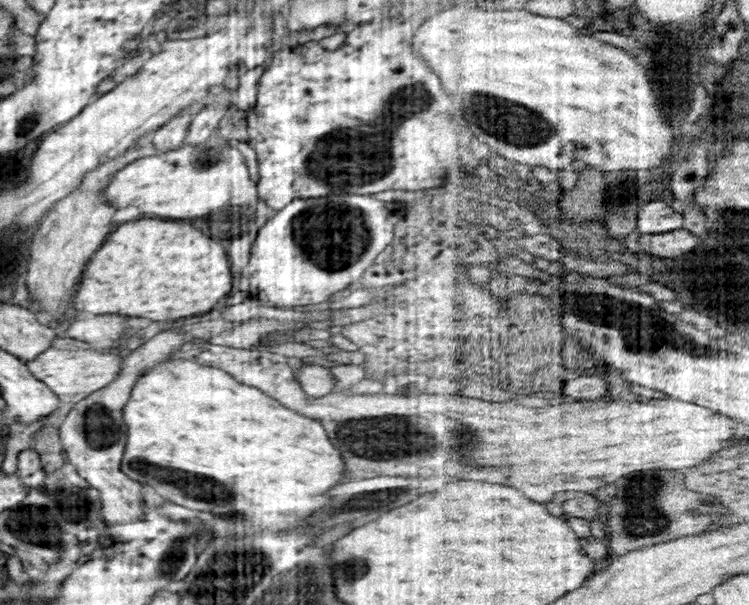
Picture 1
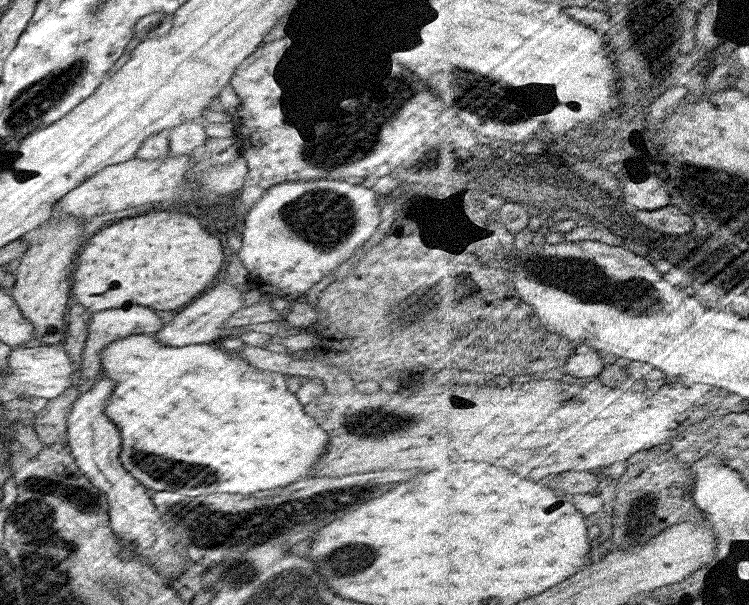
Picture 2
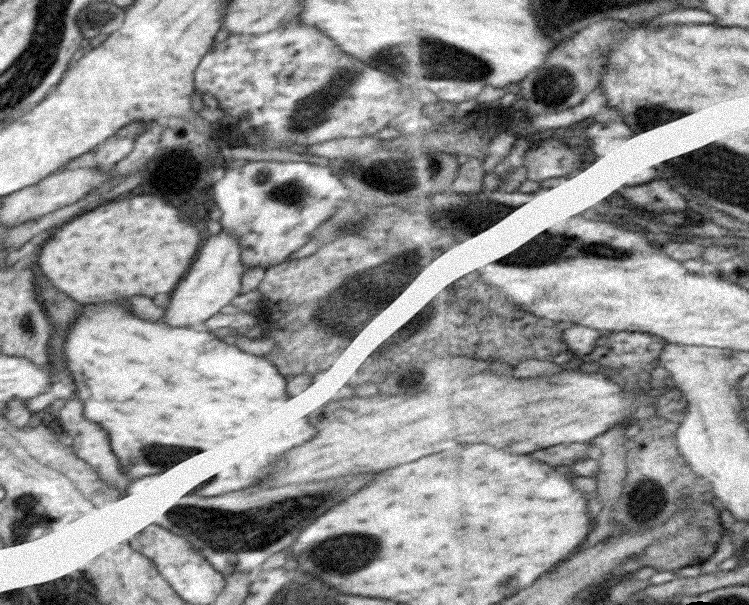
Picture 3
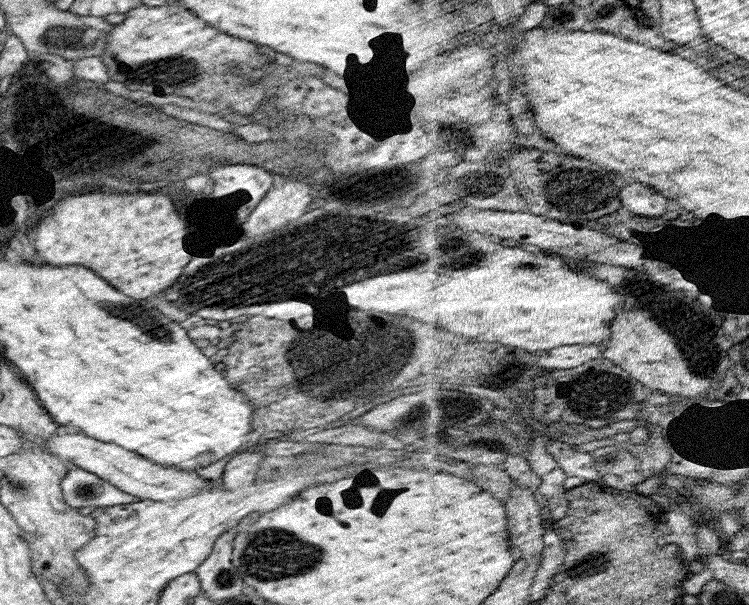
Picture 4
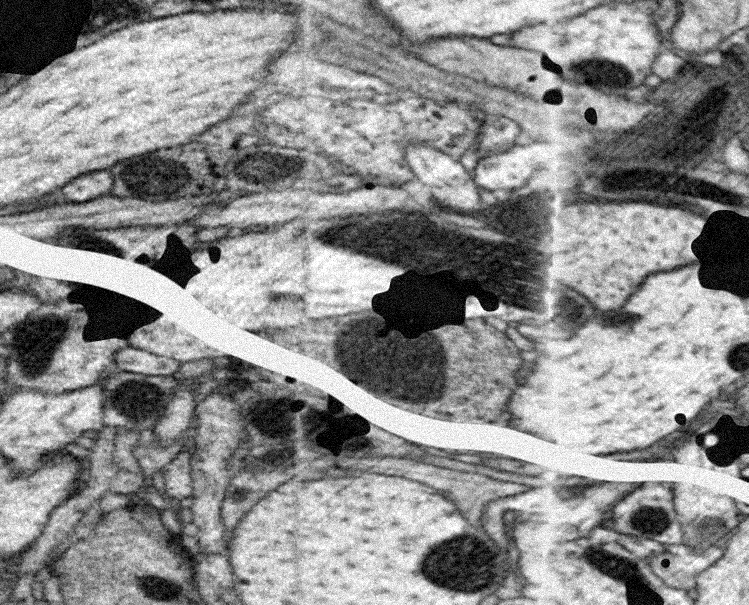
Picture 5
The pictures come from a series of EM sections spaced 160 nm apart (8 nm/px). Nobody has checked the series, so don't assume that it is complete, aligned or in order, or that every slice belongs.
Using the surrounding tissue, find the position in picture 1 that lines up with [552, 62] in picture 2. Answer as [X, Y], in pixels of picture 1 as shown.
[564, 86]

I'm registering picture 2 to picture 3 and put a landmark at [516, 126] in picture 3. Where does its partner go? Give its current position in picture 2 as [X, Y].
[545, 170]

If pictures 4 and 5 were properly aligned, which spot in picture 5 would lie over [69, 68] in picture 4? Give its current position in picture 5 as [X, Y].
[670, 70]

